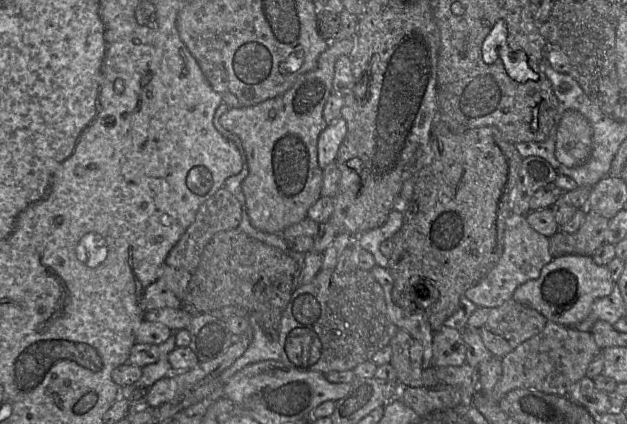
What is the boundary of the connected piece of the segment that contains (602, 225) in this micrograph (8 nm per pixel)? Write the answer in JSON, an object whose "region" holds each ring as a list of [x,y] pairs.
{"region":[[[586,210],[583,225],[574,233],[558,231],[549,237],[553,258],[565,255],[593,256],[605,243],[609,220],[593,210]]]}

